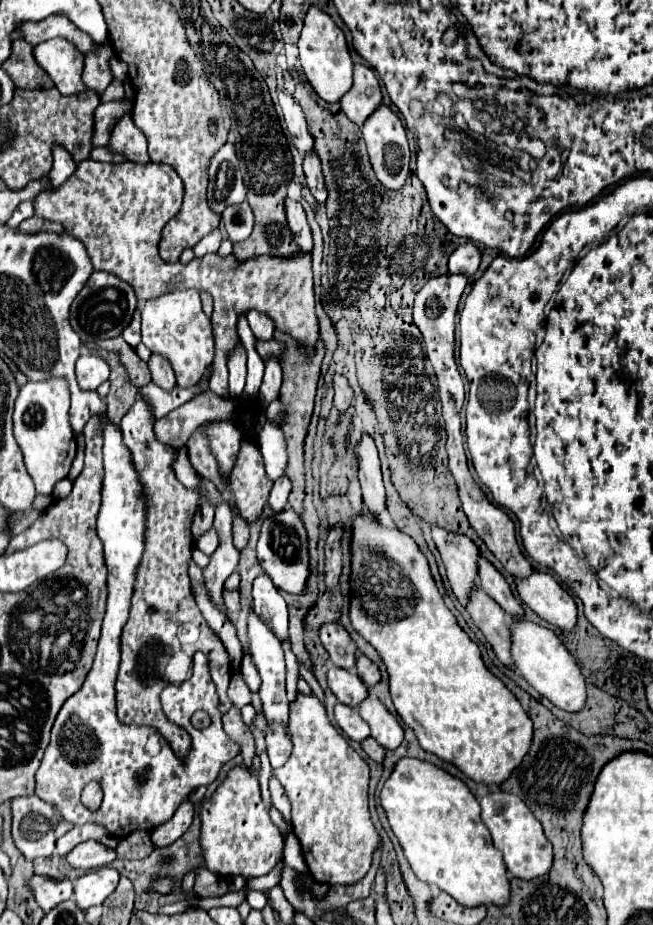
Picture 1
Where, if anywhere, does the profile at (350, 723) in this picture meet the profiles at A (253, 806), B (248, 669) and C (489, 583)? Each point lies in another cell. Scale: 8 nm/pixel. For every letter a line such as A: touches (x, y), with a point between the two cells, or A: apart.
A: apart
B: apart
C: apart

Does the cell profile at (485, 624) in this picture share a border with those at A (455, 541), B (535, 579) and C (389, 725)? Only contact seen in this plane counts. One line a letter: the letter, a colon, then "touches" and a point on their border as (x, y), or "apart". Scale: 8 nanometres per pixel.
A: touches (469, 594)
B: apart
C: apart

